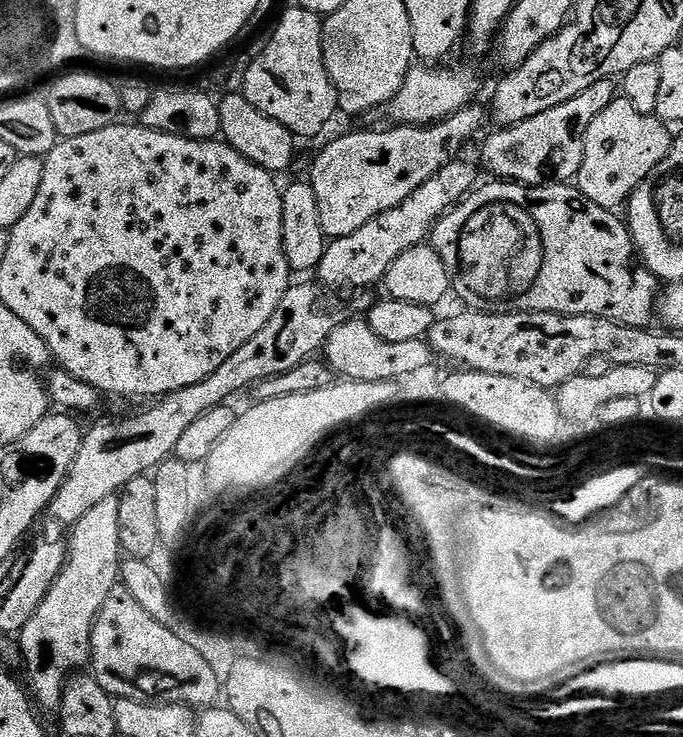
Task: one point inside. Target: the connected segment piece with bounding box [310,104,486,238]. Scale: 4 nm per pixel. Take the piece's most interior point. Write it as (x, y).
(356, 177)

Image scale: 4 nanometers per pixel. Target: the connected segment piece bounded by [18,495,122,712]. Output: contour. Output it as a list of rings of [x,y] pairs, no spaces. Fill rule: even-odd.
[[[117,495],[104,498],[97,506],[91,507],[85,517],[80,518],[71,527],[70,542],[68,541],[67,552],[64,561],[64,569],[58,578],[52,583],[46,598],[39,604],[38,610],[31,616],[30,621],[21,629],[18,636],[18,650],[21,661],[24,660],[26,679],[33,701],[46,710],[57,711],[61,702],[61,694],[68,677],[91,661],[92,628],[100,613],[106,598],[112,593],[119,581],[122,553],[120,551],[119,513],[120,500]]]

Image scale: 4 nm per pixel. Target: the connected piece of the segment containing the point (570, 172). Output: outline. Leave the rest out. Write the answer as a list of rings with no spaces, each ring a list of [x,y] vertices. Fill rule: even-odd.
[[[611,79],[599,80],[594,86],[586,86],[582,94],[542,114],[534,114],[534,118],[526,118],[526,122],[501,127],[496,130],[500,132],[494,133],[484,144],[485,166],[501,181],[529,186],[568,182],[579,177],[586,150],[586,130],[590,130],[590,122],[594,122],[617,96],[617,85]]]

